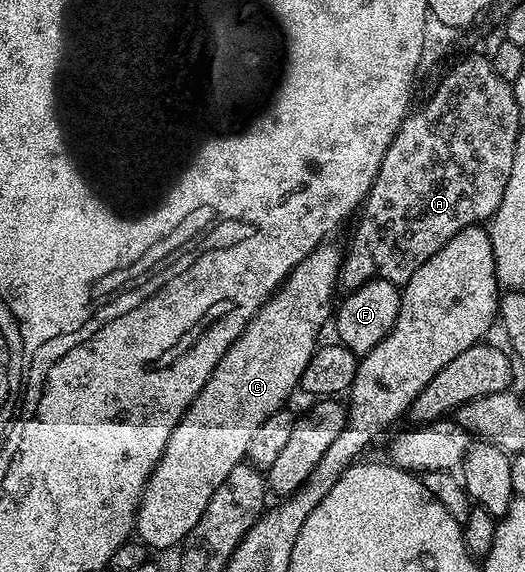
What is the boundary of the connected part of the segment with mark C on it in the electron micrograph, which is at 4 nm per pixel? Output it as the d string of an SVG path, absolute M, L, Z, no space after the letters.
M322 244L314 248L305 259L299 263L294 270L285 277L285 281L278 286L277 291L269 297L266 302L259 308L259 312L249 321L247 328L235 340L235 344L231 344L231 348L227 348L227 352L219 360L219 364L211 372L211 376L207 380L207 384L203 384L203 388L199 392L199 396L187 408L187 412L179 420L179 424L175 424L175 428L171 432L171 436L165 445L163 456L159 460L159 464L151 472L151 476L145 481L145 491L141 493L141 503L137 505L137 521L135 523L135 534L140 541L144 542L150 551L153 550L169 550L180 547L185 537L191 532L191 528L195 528L195 524L199 524L199 516L203 516L203 512L207 508L207 504L211 504L211 496L215 496L215 492L219 488L219 484L223 484L223 480L227 480L227 476L231 476L231 468L242 465L246 461L245 453L251 444L251 436L255 436L255 431L259 429L259 424L263 424L263 420L267 420L267 416L271 416L276 410L282 409L286 405L285 402L301 385L301 377L307 368L307 364L311 360L311 356L317 351L321 334L321 325L325 321L330 321L331 306L329 310L329 301L333 298L333 293L339 290L339 279L341 276L341 263L343 261L342 251L336 250L330 244Z

